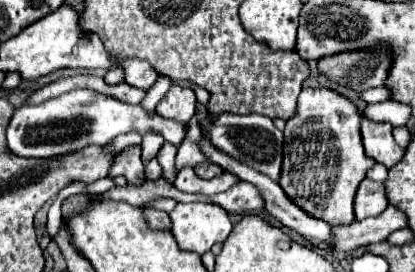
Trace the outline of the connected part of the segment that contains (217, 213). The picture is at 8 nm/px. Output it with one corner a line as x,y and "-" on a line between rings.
180,202
170,212
170,218
178,246
198,254
204,254
212,244
228,238
232,230
230,214
224,214
224,210
212,202

